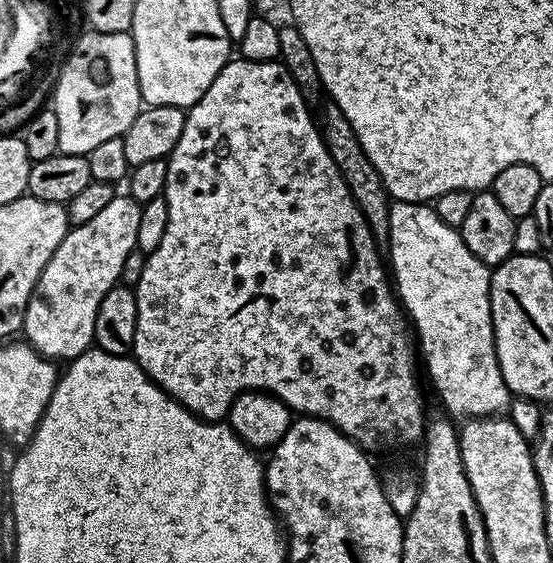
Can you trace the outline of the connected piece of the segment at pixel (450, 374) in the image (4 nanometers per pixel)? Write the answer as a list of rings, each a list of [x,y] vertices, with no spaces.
[[[392,201],[389,212],[389,244],[389,274],[398,301],[413,327],[421,351],[422,365],[423,362],[427,365],[427,374],[431,377],[444,408],[448,410],[444,411],[455,420],[506,415],[513,395],[501,376],[495,351],[489,267],[477,260],[477,256],[473,256],[469,248],[465,248],[465,240],[456,227],[445,224],[445,220],[441,220],[441,216],[437,216],[430,205],[422,202]]]

